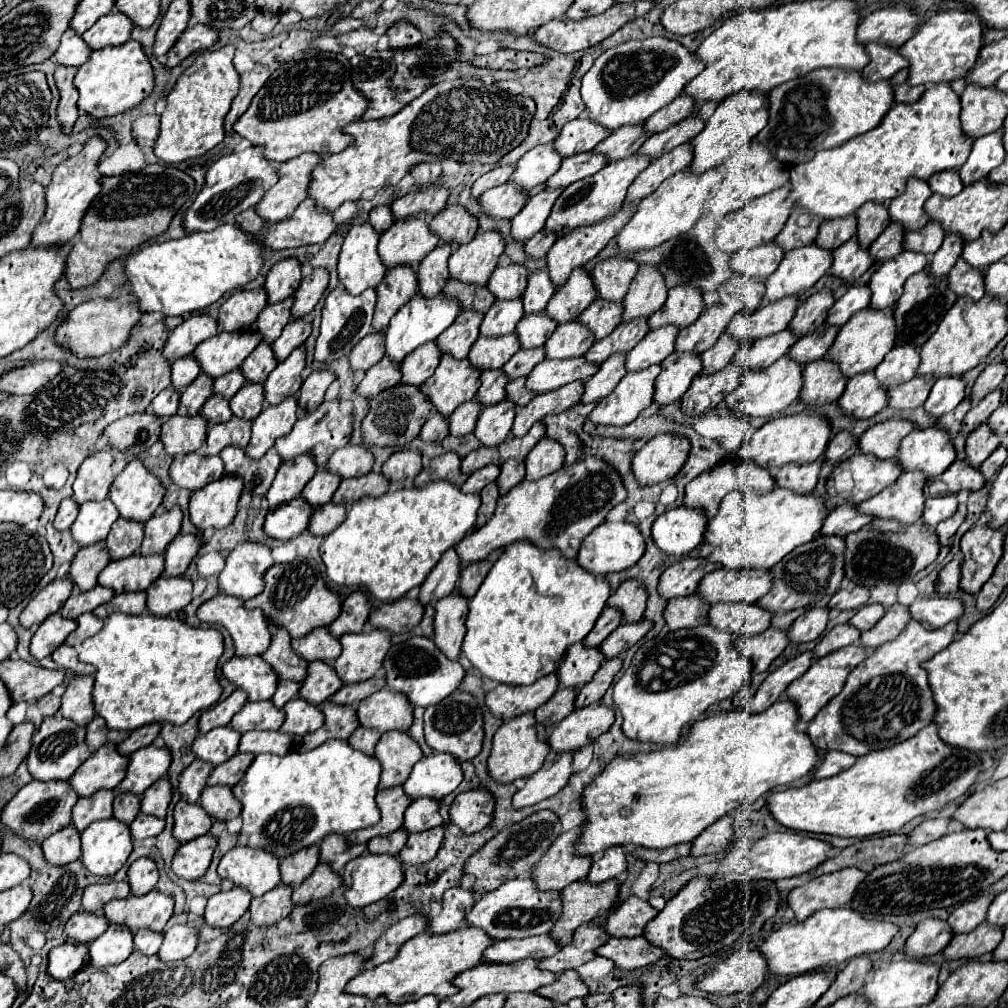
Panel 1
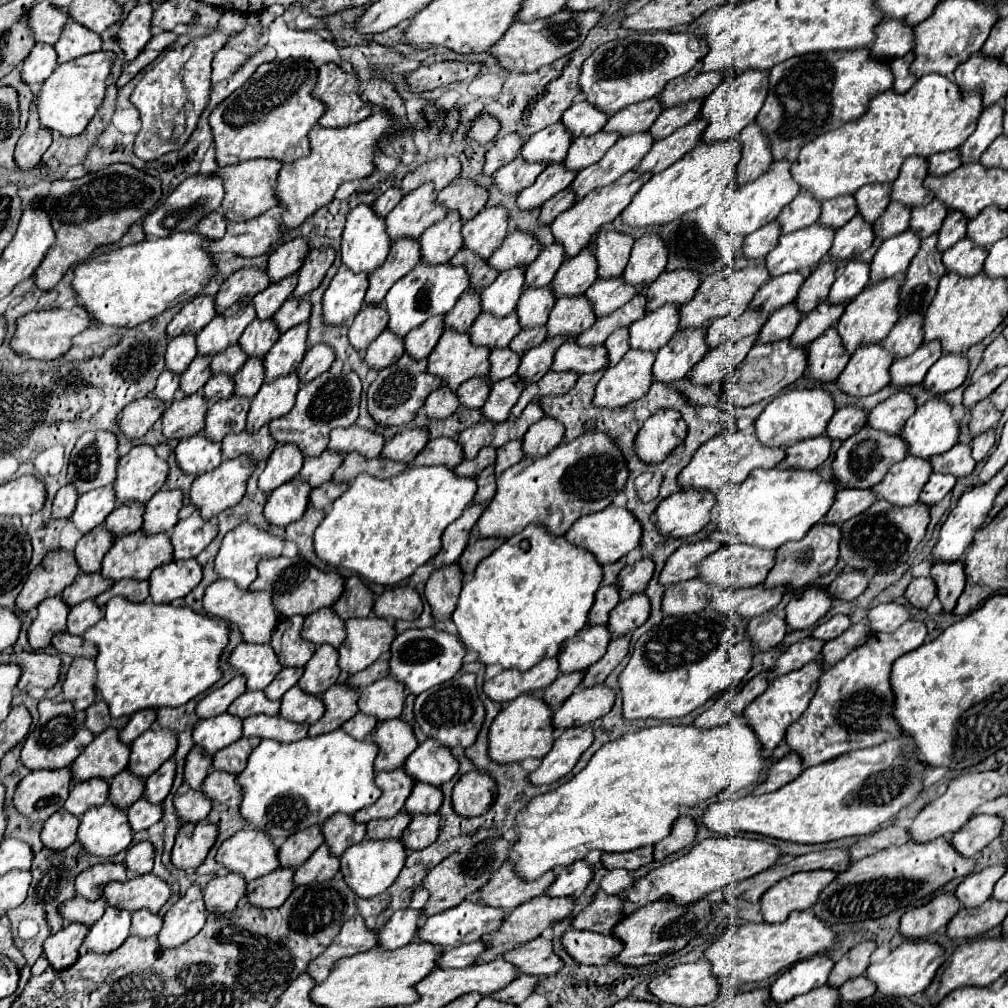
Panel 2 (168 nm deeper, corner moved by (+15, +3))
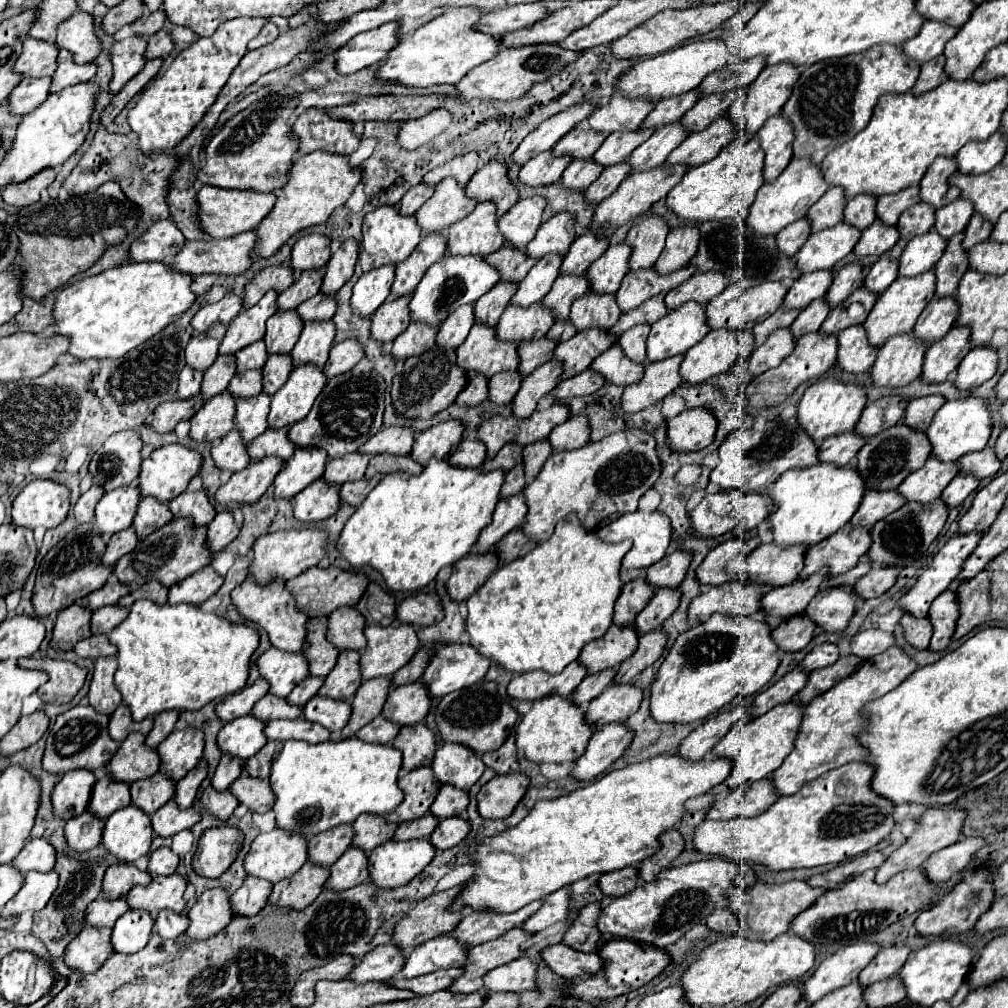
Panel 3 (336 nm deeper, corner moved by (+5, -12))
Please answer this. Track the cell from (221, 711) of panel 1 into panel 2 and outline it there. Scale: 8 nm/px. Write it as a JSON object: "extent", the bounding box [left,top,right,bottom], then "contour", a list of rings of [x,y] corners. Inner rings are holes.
{"extent":[197,674,245,718],"contour":[[[237,674],[223,688],[217,688],[217,690],[205,694],[205,698],[201,698],[197,704],[197,714],[201,718],[211,718],[211,716],[223,714],[223,712],[227,712],[229,704],[243,692],[245,692],[245,676]]]}

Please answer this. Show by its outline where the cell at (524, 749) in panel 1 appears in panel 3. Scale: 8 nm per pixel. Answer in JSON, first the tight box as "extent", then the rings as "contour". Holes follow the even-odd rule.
{"extent":[515,695,591,763],"contour":[[[559,695],[537,699],[531,711],[521,717],[515,733],[517,751],[531,763],[571,763],[583,755],[587,739],[591,737],[591,729],[583,719],[583,711],[575,709],[569,699]]]}

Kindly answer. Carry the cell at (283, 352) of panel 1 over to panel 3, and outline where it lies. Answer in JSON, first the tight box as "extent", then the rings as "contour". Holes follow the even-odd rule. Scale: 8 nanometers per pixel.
{"extent":[295,293,335,323],"contour":[[[319,293],[319,295],[307,299],[307,303],[301,303],[295,311],[297,311],[297,315],[301,317],[303,323],[327,321],[335,313],[335,297]]]}

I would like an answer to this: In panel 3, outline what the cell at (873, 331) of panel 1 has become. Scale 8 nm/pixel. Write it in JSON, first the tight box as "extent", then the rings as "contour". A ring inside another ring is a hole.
{"extent":[863,271,935,347],"contour":[[[929,271],[927,275],[917,275],[915,279],[895,279],[887,287],[887,291],[883,291],[879,295],[879,299],[875,301],[875,307],[871,309],[869,317],[863,323],[863,329],[867,333],[869,343],[873,347],[881,347],[889,337],[913,331],[913,325],[915,325],[917,317],[921,315],[925,305],[933,299],[933,295],[935,295],[935,275],[933,275],[933,271]]]}

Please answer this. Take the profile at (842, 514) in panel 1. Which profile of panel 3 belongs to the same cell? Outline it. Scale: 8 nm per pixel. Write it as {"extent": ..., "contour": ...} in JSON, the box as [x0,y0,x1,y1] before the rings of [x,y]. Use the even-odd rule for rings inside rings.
{"extent":[851,491,905,527],"contour":[[[869,491],[859,505],[859,511],[855,511],[855,515],[851,517],[851,525],[871,527],[873,523],[887,517],[903,505],[905,499],[897,491]]]}

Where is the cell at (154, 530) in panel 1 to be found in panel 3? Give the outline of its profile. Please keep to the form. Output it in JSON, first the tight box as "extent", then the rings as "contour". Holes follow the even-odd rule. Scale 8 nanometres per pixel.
{"extent":[169,489,215,527],"contour":[[[203,489],[195,491],[195,493],[189,493],[189,491],[181,493],[179,497],[175,497],[169,503],[169,511],[173,513],[173,519],[181,519],[181,517],[193,519],[195,527],[207,525],[215,517],[215,509],[209,503]]]}

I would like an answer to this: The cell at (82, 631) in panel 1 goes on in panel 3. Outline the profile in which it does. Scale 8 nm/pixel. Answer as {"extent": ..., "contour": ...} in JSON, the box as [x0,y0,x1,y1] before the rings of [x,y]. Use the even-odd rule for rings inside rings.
{"extent":[91,605,127,635],"contour":[[[107,605],[103,609],[97,609],[91,617],[91,635],[107,635],[125,617],[127,617],[127,611],[117,607],[117,605]]]}

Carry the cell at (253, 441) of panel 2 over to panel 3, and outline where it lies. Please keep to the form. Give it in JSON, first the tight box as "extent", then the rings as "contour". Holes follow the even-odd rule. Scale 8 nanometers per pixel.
{"extent":[247,427,295,461],"contour":[[[283,427],[279,431],[267,429],[263,435],[259,435],[257,439],[253,439],[247,445],[247,453],[249,453],[251,461],[259,461],[269,455],[279,457],[281,461],[287,461],[293,455],[293,451],[295,451],[295,447],[287,439],[287,427]]]}

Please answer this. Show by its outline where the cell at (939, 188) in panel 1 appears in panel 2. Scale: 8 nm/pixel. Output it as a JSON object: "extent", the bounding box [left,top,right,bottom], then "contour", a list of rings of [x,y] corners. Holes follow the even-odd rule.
{"extent":[929,148,961,176],"contour":[[[959,148],[953,152],[939,152],[937,156],[929,158],[929,174],[943,176],[961,166],[961,152]]]}

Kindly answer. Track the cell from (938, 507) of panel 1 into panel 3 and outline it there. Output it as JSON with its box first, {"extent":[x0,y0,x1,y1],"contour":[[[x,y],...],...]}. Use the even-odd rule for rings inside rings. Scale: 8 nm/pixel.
{"extent":[941,475,979,509],"contour":[[[957,475],[957,477],[945,487],[941,499],[943,499],[943,503],[951,509],[951,507],[961,505],[961,503],[967,499],[967,495],[973,493],[977,487],[979,487],[979,481],[977,481],[975,477],[971,477],[971,475]]]}

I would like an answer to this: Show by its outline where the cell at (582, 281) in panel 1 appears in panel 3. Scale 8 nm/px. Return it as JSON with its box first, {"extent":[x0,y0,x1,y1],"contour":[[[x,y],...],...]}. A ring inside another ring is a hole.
{"extent":[587,243,629,293],"contour":[[[617,243],[607,247],[607,251],[589,265],[587,269],[587,279],[589,279],[589,289],[593,293],[615,293],[619,289],[621,279],[627,275],[627,259],[629,259],[629,247],[625,243]]]}

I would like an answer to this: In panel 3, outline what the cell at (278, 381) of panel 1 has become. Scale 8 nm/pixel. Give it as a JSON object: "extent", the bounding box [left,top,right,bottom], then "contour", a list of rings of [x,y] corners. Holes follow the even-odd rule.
{"extent":[291,321,335,367],"contour":[[[333,321],[307,323],[303,327],[303,333],[301,333],[297,345],[291,351],[293,367],[301,367],[305,363],[313,363],[315,367],[323,367],[323,363],[329,357],[333,337],[335,337]]]}

